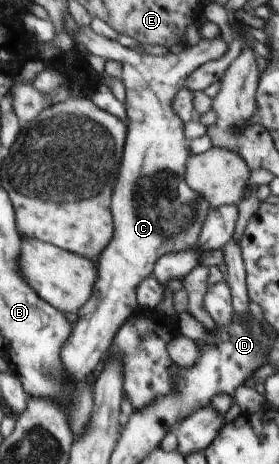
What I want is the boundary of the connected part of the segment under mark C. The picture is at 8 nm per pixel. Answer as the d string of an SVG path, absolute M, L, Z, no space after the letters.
M70 16L64 20L62 31L74 41L74 49L102 56L105 61L121 63L119 80L125 88L123 105L127 116L122 166L110 200L114 234L100 254L96 288L93 288L91 298L76 312L78 319L72 323L73 332L60 352L67 380L76 384L98 366L119 328L138 310L136 290L140 283L152 276L155 263L168 253L192 248L199 238L211 207L200 193L186 183L189 142L182 133L184 122L173 109L173 100L186 86L187 76L201 64L216 60L227 51L227 45L221 38L201 38L196 46L186 45L176 54L146 54L123 47L117 41L92 32L89 27L76 29Z

